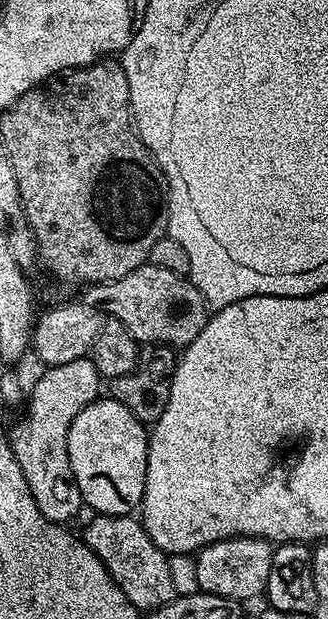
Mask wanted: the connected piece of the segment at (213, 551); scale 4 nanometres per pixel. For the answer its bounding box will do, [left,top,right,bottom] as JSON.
[194,535,272,601]

